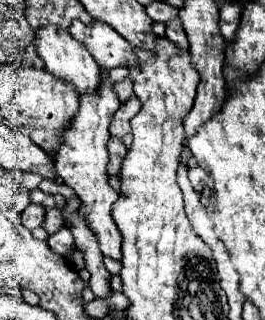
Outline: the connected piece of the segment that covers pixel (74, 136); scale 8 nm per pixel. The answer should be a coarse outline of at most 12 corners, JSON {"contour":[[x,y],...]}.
{"contour":[[113,85],[81,103],[55,155],[57,175],[83,201],[103,255],[121,259],[111,217]]}

